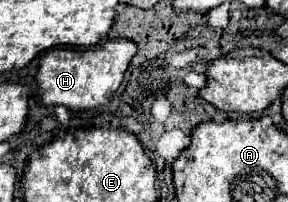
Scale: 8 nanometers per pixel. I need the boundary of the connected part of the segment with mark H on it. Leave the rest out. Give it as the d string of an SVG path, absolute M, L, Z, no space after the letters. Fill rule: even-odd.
M112 39L100 47L90 49L64 49L56 47L40 57L38 93L44 105L64 105L68 109L102 107L112 99L112 93L122 85L130 59L136 55L132 39Z

